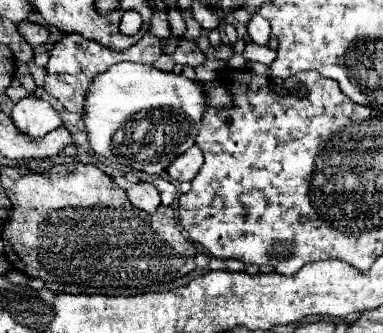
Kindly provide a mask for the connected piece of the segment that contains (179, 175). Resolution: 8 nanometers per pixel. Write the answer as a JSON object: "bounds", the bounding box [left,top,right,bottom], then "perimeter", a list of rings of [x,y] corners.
{"bounds":[167,146,203,182],"perimeter":[[[193,146],[193,148],[189,148],[189,152],[183,152],[179,158],[175,158],[173,164],[169,164],[167,174],[177,182],[193,180],[197,176],[197,172],[201,170],[201,164],[203,164],[201,150],[197,146]]]}

